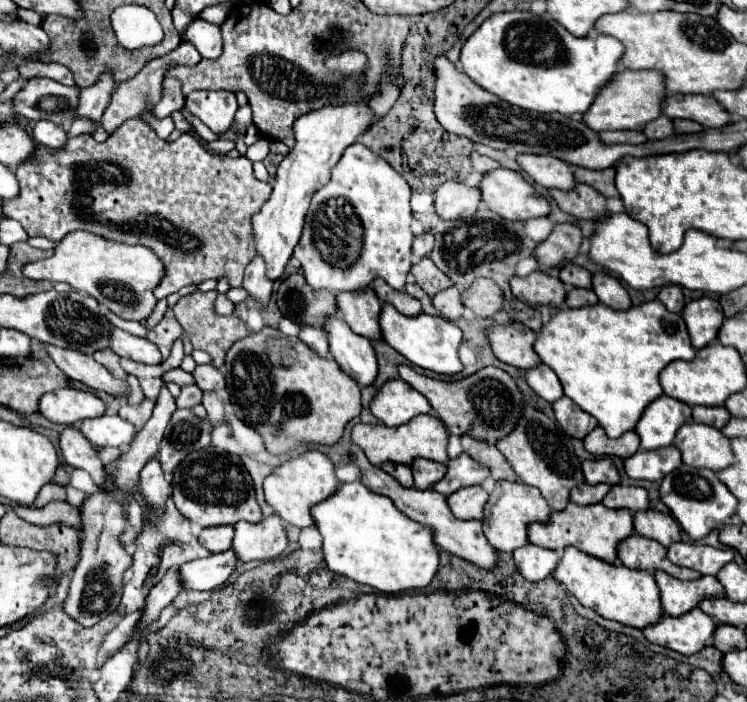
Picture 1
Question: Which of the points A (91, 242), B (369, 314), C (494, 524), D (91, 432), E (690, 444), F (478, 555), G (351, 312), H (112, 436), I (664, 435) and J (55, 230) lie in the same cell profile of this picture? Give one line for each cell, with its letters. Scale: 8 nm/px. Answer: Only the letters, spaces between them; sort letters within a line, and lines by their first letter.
A
B G
C
D H
E
F
I
J

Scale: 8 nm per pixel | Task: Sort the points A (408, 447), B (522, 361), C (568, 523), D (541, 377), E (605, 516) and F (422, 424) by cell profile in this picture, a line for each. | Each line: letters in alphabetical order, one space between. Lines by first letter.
A F
B
C E
D

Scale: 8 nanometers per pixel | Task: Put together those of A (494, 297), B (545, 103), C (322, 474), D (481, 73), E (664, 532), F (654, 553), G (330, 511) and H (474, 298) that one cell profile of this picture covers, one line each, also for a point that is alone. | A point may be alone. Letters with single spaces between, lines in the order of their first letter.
A H
B D
C
E
F
G

